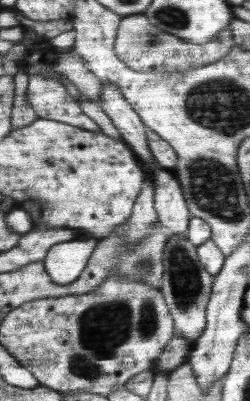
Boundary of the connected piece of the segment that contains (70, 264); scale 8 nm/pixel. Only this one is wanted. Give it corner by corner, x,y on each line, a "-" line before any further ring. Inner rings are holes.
98,239
67,241
57,243
48,251
48,257
42,262
45,271
55,285
69,285
73,283
83,268
87,265
88,259
98,244

